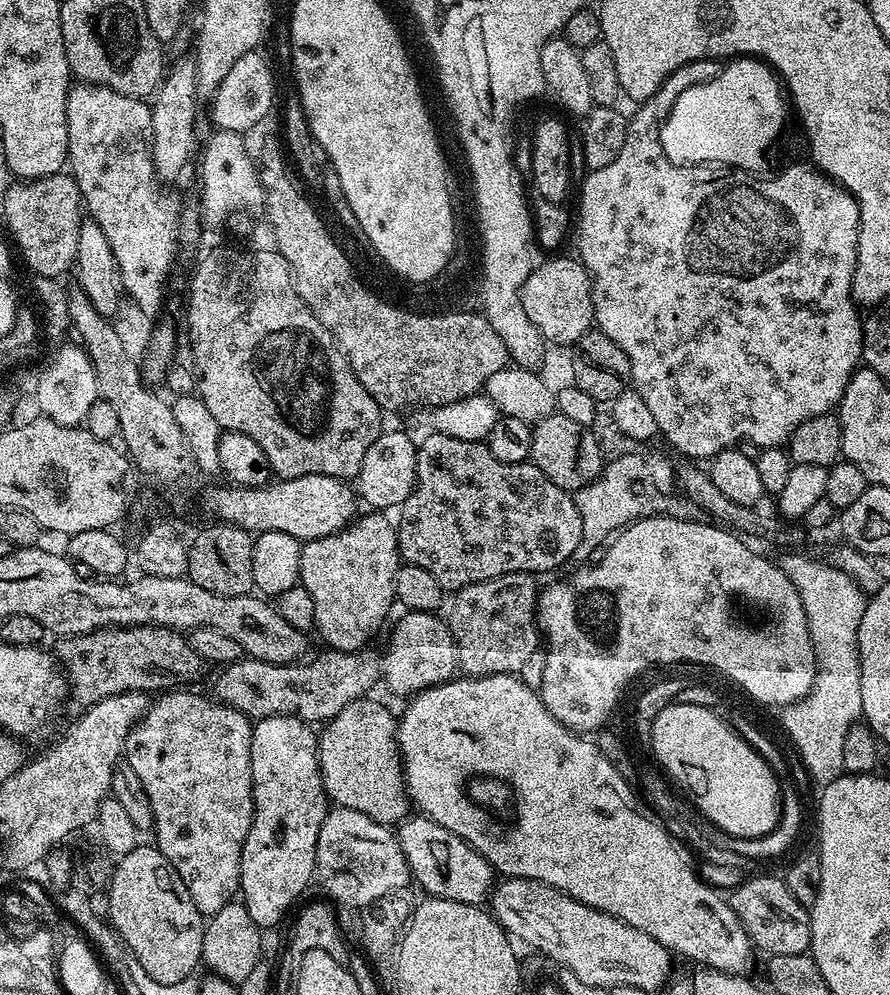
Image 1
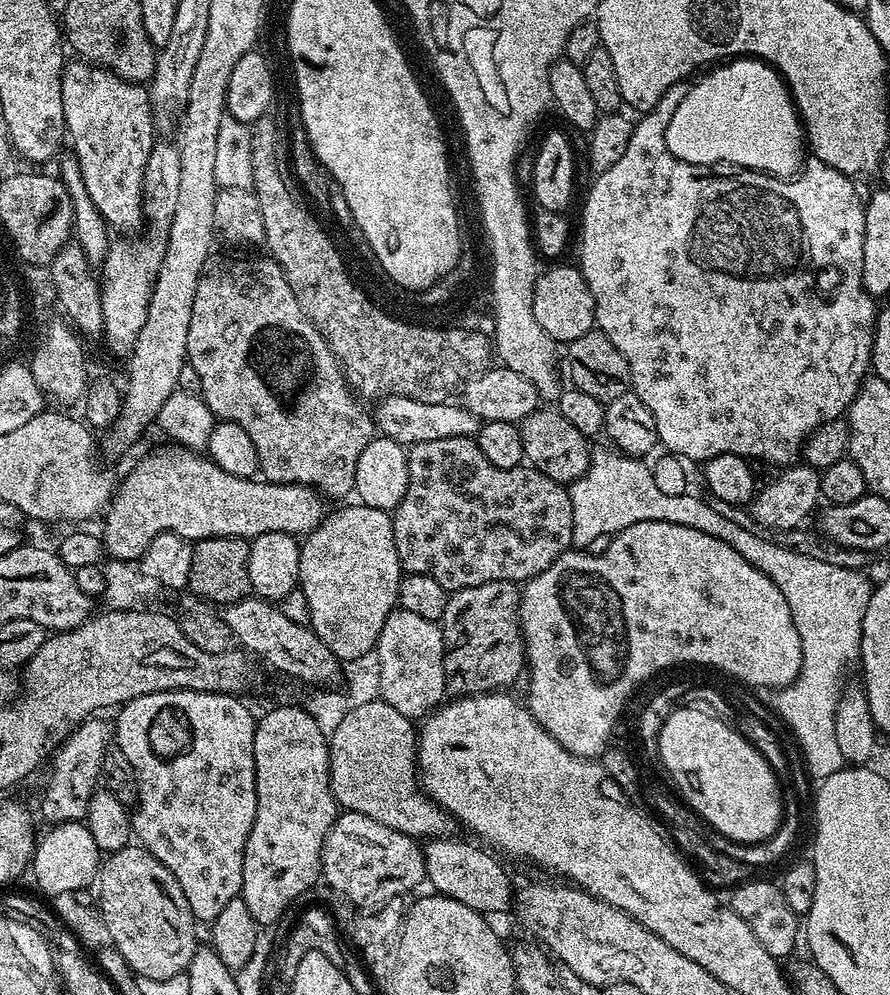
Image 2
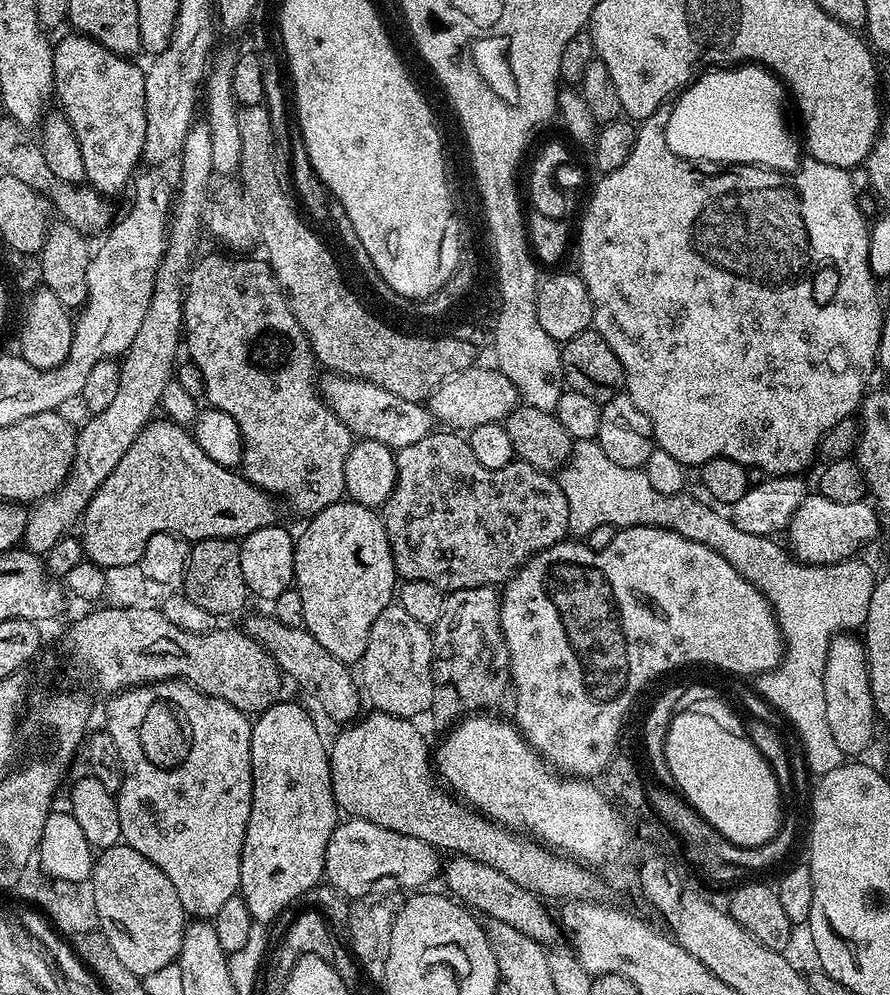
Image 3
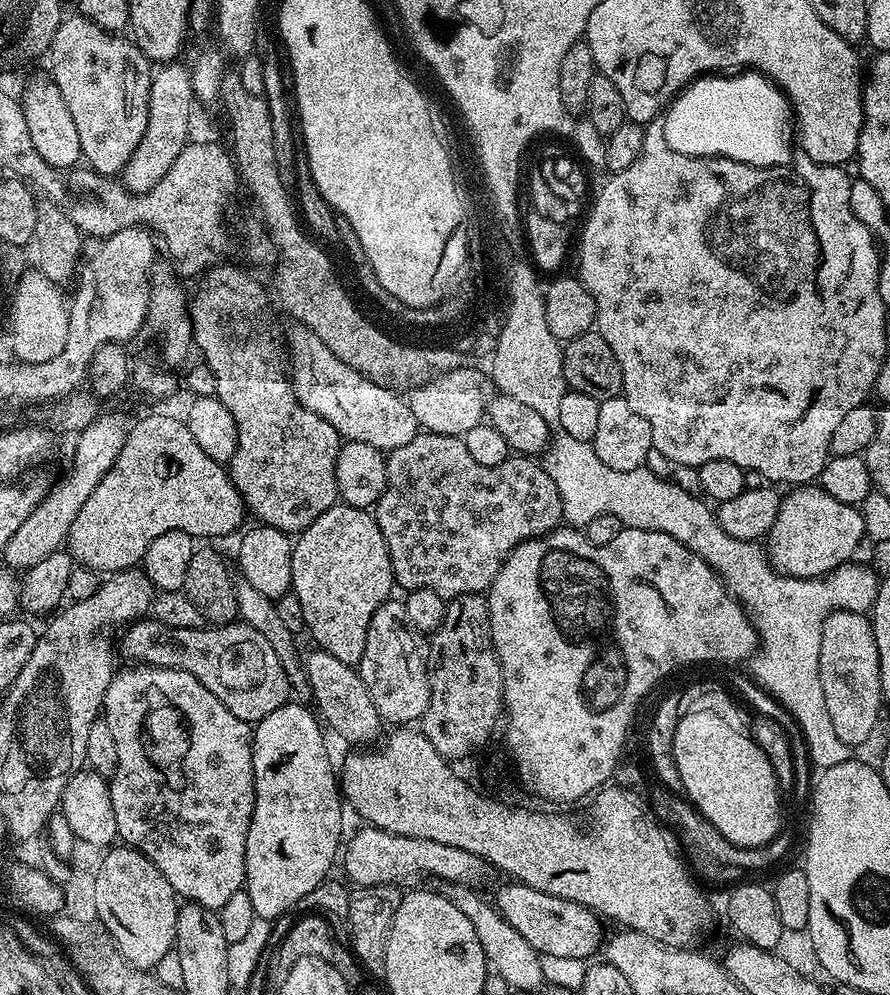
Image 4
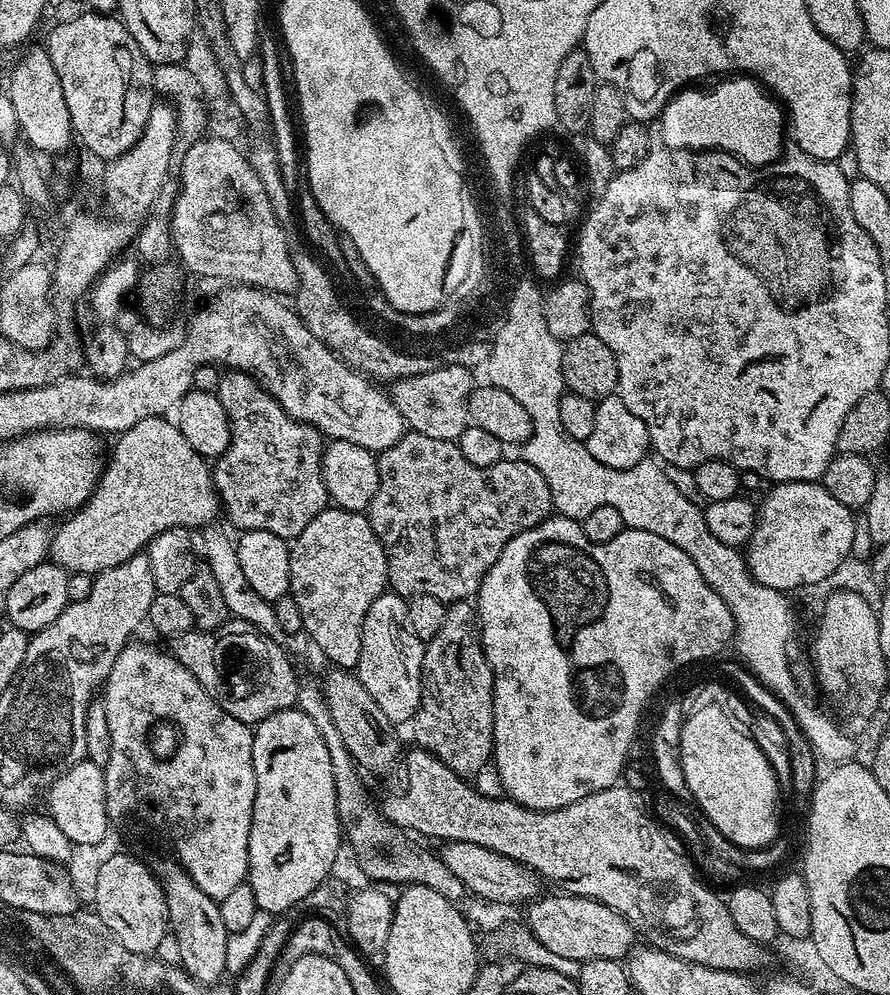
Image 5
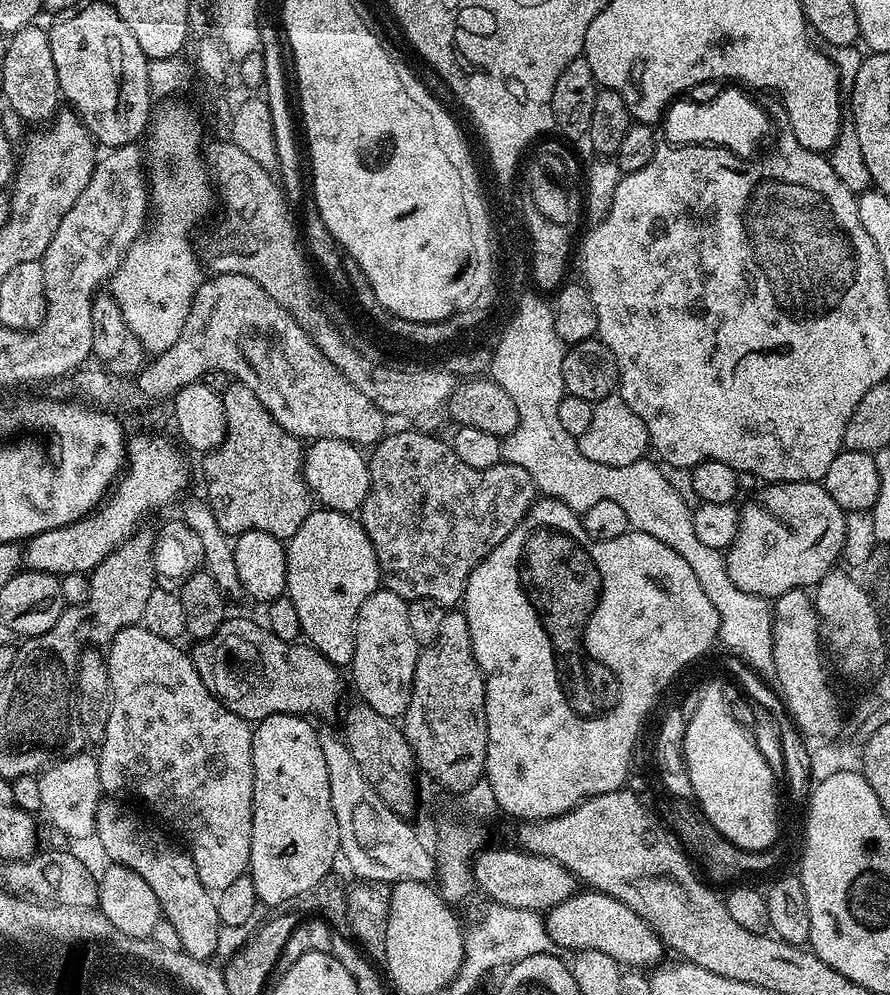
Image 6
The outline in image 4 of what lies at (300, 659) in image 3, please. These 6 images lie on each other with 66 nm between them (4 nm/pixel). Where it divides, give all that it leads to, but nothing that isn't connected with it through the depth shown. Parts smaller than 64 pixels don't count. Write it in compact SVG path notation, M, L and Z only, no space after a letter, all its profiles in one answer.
M317 647L315 651L309 656L305 655L303 661L319 719L329 729L332 727L342 739L349 740L352 746L368 746L379 741L382 721L374 706L374 698L370 698L370 690L366 690L366 682L362 682L359 671L353 665L334 658L334 654L322 647Z

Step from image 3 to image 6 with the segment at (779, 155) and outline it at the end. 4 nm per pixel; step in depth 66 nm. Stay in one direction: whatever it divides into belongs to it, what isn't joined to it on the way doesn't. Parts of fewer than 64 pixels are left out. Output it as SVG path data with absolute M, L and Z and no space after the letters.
M734 86L727 88L730 89L722 91L708 102L692 102L689 98L673 101L662 122L665 141L674 145L699 144L722 147L741 158L751 157L770 130L768 116L751 100L749 93Z

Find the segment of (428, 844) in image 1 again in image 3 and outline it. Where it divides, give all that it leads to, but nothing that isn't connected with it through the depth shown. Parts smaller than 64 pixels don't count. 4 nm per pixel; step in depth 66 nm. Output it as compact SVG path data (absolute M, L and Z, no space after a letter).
M453 855L449 860L452 861L443 865L442 880L448 883L447 891L458 898L459 903L481 917L501 920L506 922L506 926L514 926L514 930L522 930L526 938L534 938L545 946L551 945L551 940L556 936L556 928L558 932L558 924L553 913L552 916L548 913L549 905L541 897L510 882L510 878L506 878L502 870L494 870L494 866L471 860L468 856Z

